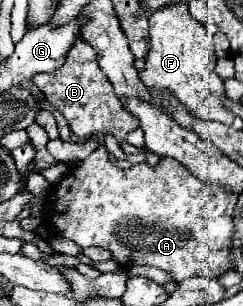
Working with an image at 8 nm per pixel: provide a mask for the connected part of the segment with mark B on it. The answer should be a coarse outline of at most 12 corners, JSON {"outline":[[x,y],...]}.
{"outline":[[84,40],[32,82],[76,138],[124,144],[138,120]]}

